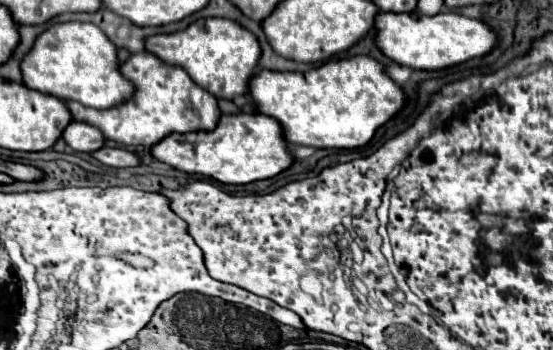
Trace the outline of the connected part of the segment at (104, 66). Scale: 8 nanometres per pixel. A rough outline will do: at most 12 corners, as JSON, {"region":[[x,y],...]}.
{"region":[[58,23],[22,61],[24,85],[94,109],[130,101],[118,47]]}

